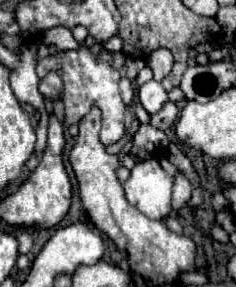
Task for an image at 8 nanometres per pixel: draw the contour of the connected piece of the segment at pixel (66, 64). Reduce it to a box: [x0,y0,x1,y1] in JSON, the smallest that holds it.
[37,48,125,146]

